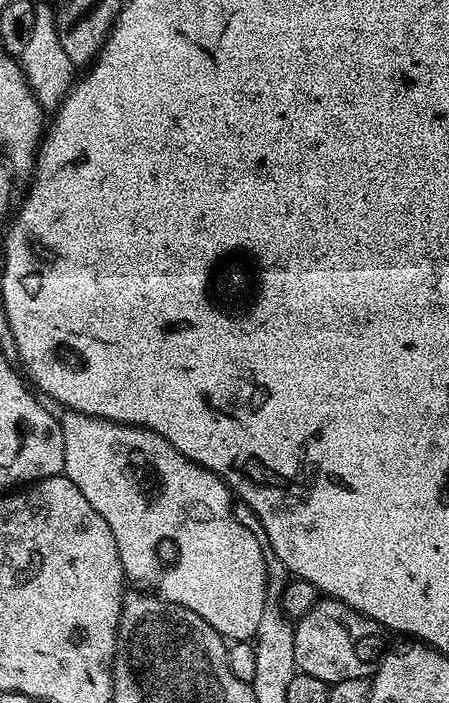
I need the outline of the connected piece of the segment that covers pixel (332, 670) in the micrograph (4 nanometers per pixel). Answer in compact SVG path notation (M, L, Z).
M317 599L312 609L295 621L294 627L297 669L310 674L310 678L322 678L330 686L346 682L346 678L371 678L386 651L380 625L340 600Z

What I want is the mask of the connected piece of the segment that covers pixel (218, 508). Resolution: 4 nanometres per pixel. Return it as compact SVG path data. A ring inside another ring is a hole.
M65 411L63 415L59 417L62 446L64 447L63 475L68 476L70 482L74 482L74 486L78 486L78 490L82 490L86 502L90 502L90 506L94 506L94 510L98 510L98 514L102 514L106 526L110 526L110 534L114 534L114 542L118 546L118 558L124 567L125 577L129 581L137 580L140 584L154 583L156 571L160 568L160 560L156 557L156 547L163 540L169 540L176 547L176 561L160 576L160 589L158 589L160 599L169 600L172 604L182 606L186 610L194 610L194 614L198 614L198 618L206 618L206 622L210 622L210 626L214 626L214 630L218 630L218 634L223 636L225 641L251 641L258 630L258 622L262 620L263 610L269 597L268 570L265 562L266 548L262 541L255 537L246 526L236 524L232 517L234 496L228 485L210 470L206 470L200 464L178 454L178 450L174 450L174 446L170 446L170 442L166 442L166 438L162 438L156 432L151 432L149 428L135 424L117 424L115 420L103 420L97 416L87 416L81 412Z

